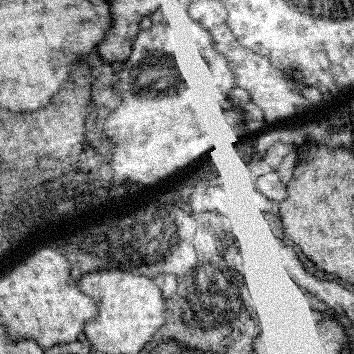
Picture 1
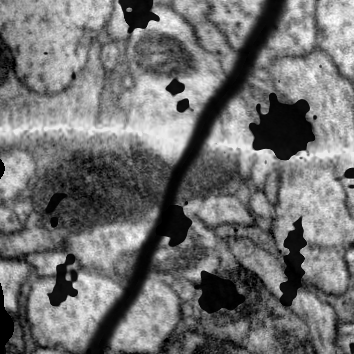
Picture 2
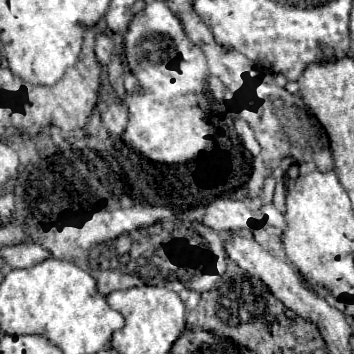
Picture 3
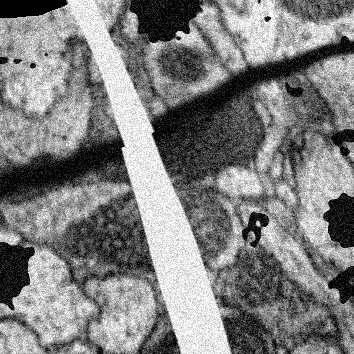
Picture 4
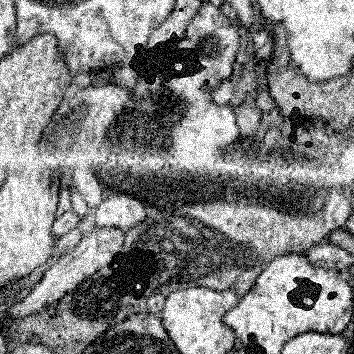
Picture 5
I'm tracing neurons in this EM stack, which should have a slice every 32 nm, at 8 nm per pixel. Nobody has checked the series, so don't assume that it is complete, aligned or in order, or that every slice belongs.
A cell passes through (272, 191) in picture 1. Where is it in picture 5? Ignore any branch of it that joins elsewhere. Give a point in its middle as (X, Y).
(62, 225)

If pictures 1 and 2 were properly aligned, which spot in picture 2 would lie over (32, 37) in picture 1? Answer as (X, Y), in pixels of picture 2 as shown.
(62, 25)

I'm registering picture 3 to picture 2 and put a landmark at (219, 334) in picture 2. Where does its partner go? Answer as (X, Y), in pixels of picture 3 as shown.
(222, 338)

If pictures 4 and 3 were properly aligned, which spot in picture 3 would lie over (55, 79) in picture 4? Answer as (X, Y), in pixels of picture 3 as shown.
(63, 54)

